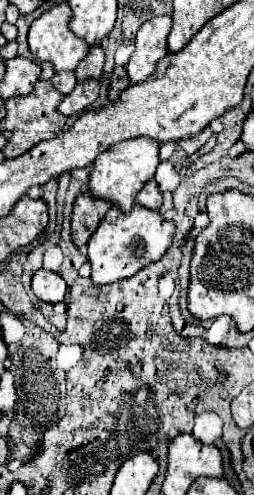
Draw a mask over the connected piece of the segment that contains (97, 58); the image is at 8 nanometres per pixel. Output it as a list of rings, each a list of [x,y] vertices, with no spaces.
[[[94,45],[88,49],[88,55],[76,67],[76,77],[78,77],[78,81],[84,81],[88,77],[100,79],[102,67],[104,67],[104,49],[102,49],[102,45]]]

